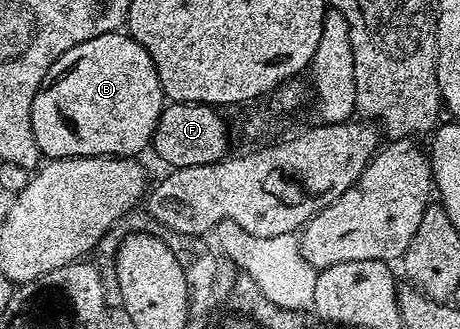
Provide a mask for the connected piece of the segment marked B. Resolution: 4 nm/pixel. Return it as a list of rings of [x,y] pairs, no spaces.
[[[122,30],[110,31],[101,37],[93,37],[89,41],[81,41],[73,49],[66,51],[45,73],[43,83],[39,87],[37,97],[33,97],[33,109],[31,110],[31,124],[33,125],[33,137],[39,146],[40,156],[48,160],[53,159],[89,159],[92,157],[135,157],[139,151],[149,147],[155,134],[155,126],[161,117],[165,106],[165,96],[161,89],[161,81],[157,77],[155,62],[149,57],[149,53],[130,34]]]

